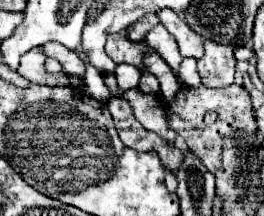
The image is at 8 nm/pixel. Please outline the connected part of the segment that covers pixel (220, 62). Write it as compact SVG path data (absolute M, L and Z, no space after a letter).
M214 40L206 42L206 54L198 60L198 72L202 76L202 82L210 88L228 86L234 82L234 46L230 44L218 44Z

